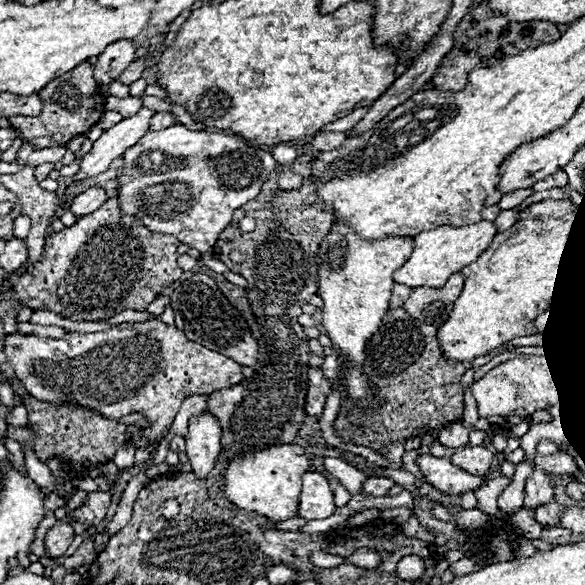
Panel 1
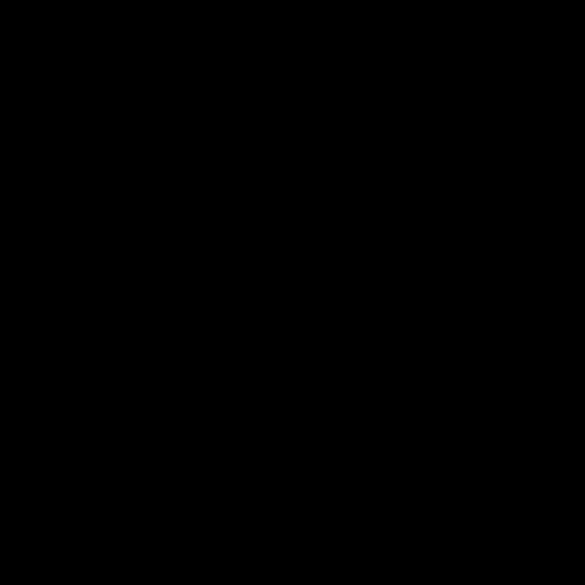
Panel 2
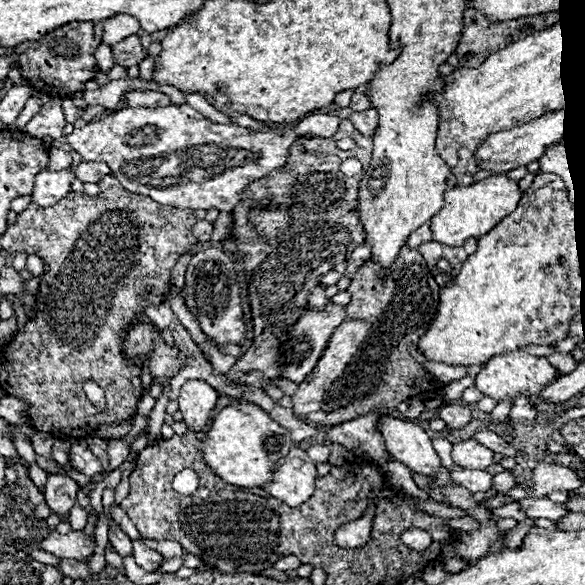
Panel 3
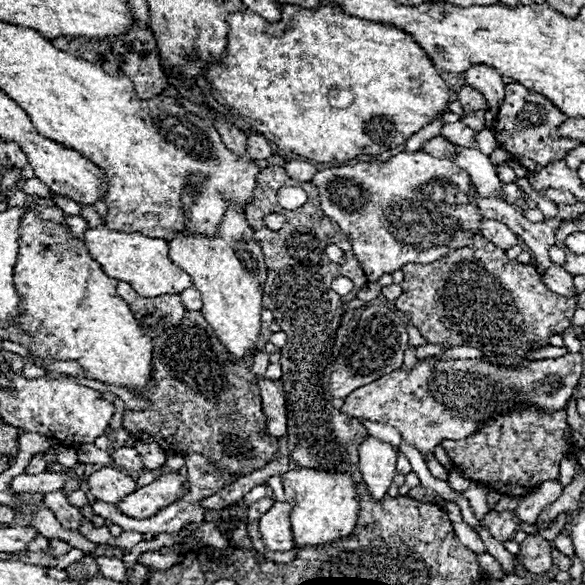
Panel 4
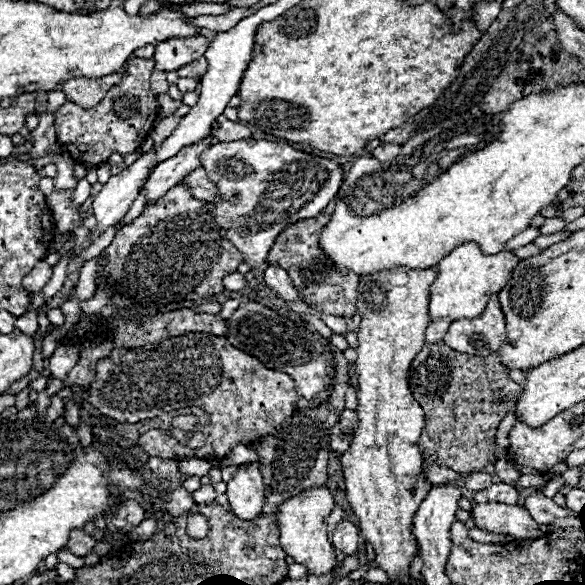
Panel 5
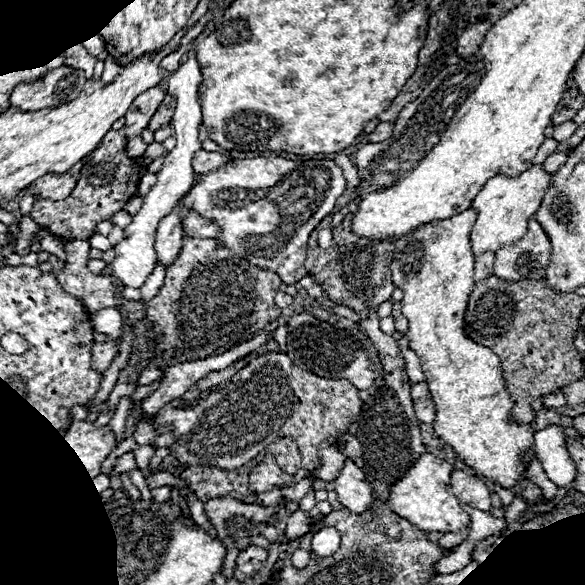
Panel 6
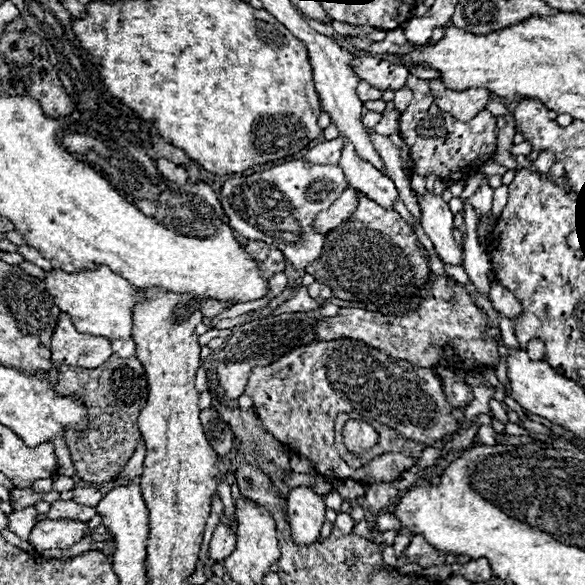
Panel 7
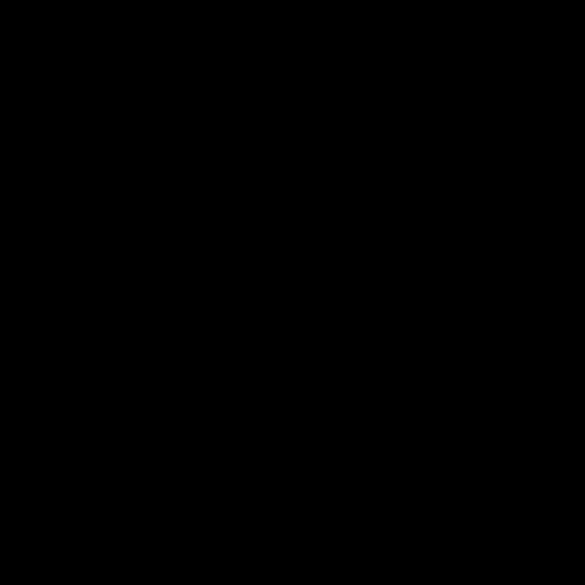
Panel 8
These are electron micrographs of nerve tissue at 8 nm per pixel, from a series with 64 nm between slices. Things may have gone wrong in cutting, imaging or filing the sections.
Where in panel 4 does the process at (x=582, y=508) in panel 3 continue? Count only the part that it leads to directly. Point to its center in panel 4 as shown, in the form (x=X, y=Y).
(x=1, y=516)

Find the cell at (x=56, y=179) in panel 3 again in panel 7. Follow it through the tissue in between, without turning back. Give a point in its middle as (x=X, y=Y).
(x=504, y=303)

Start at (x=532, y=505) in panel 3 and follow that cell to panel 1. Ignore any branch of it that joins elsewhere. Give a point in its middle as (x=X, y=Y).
(x=578, y=520)

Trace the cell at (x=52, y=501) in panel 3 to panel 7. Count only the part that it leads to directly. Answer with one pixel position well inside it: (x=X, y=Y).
(x=477, y=570)

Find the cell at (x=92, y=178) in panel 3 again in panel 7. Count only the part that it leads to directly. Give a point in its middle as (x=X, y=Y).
(x=380, y=190)

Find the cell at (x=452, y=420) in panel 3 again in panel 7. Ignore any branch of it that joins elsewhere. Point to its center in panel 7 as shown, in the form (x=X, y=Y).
(x=86, y=496)

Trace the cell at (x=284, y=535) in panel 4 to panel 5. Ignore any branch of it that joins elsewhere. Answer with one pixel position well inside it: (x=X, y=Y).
(x=345, y=535)

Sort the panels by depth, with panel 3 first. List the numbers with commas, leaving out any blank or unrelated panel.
3, 4, 1, 6, 5, 7

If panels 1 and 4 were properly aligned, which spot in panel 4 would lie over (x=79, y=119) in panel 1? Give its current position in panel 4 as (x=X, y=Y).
(x=514, y=142)

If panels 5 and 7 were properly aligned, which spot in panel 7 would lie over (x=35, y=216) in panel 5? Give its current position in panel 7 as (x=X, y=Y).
(x=506, y=230)

